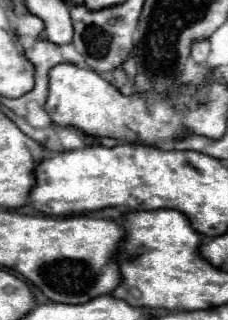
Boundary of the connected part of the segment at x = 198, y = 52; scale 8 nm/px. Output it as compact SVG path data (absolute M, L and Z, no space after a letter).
M196 40L196 44L192 44L192 52L190 52L190 56L192 56L198 64L208 66L208 64L206 64L208 54L210 54L210 42L208 42L208 40Z

